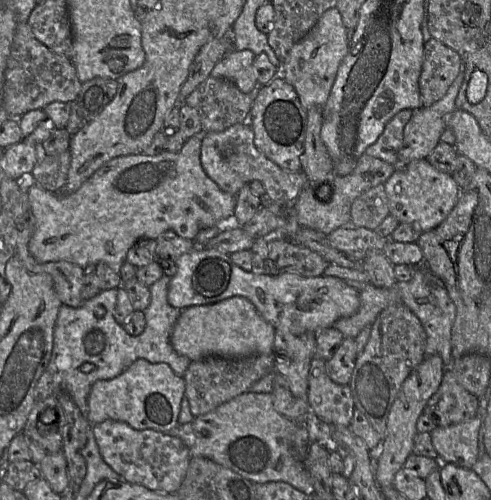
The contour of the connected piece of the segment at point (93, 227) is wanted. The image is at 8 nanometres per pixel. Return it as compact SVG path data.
M200 132L187 139L179 152L164 152L158 155L145 155L144 153L126 155L113 158L95 171L76 191L68 195L60 195L57 193L43 190L33 184L31 176L23 179L22 188L27 193L32 214L34 216L34 232L29 242L29 251L33 258L39 263L49 263L56 261L68 261L76 264L82 269L94 267L97 263L106 263L116 273L119 273L120 267L125 262L125 258L129 249L140 239L154 239L167 231L173 231L177 236L194 241L196 235L204 229L210 227L222 227L223 219L234 214L236 205L236 196L222 191L219 186L211 180L205 173L200 160L201 144L205 132Z

